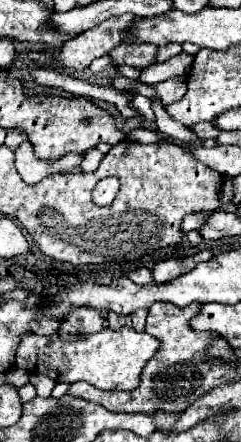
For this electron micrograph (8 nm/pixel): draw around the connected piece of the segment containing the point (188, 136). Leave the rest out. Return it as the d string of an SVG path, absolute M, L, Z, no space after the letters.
M159 100L151 101L151 108L156 117L156 125L159 132L173 138L181 143L194 143L200 139L189 128L185 127L180 122L173 120Z

